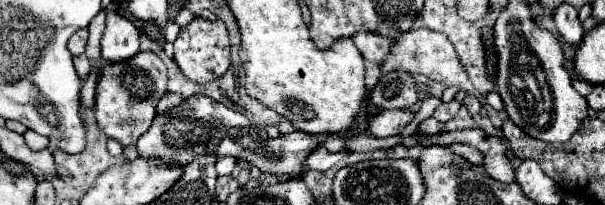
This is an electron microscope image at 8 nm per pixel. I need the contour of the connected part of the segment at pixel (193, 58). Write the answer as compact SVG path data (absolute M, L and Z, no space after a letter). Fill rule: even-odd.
M194 17L186 27L180 29L178 39L174 41L174 61L182 73L196 83L208 83L222 77L230 67L230 41L226 25L220 19L204 21L200 17Z

